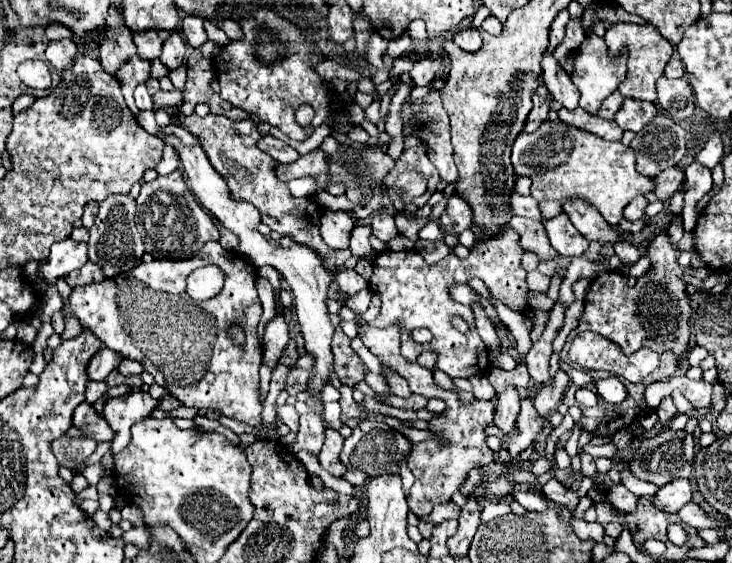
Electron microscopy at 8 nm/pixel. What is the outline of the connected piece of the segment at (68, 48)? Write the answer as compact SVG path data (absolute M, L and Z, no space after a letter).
M63 38L63 40L53 40L49 42L47 46L47 62L55 68L55 70L67 70L73 60L75 60L75 54L77 54L77 44L69 38Z

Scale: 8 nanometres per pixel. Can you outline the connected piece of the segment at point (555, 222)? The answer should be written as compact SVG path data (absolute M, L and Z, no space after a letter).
M561 212L559 216L545 222L545 230L551 240L551 246L561 256L571 256L571 258L581 256L589 246L587 238L583 238L583 234L579 234L575 230L575 226L571 226L571 220L567 218L565 212Z

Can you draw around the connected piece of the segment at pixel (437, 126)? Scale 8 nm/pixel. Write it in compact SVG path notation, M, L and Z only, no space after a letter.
M431 90L425 98L425 108L415 118L415 134L431 146L429 160L439 170L445 182L457 180L457 170L453 162L453 146L449 136L449 118L443 110L437 90Z

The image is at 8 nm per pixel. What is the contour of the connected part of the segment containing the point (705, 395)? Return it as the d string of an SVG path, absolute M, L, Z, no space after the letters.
M673 376L667 380L667 388L679 390L697 410L699 408L709 408L711 406L711 390L713 386L705 380L689 380L687 376Z

